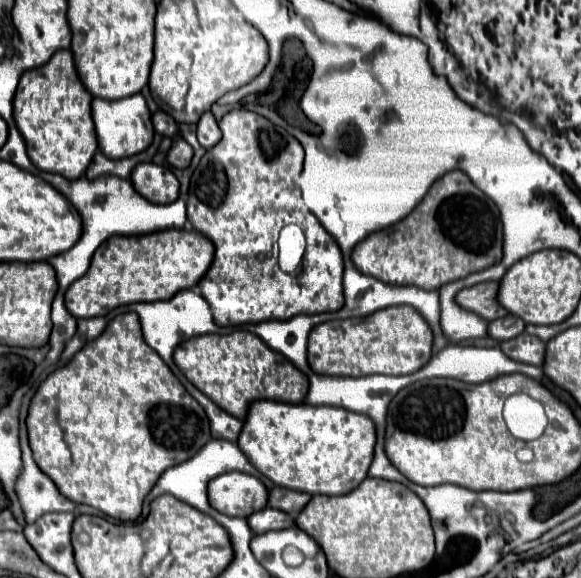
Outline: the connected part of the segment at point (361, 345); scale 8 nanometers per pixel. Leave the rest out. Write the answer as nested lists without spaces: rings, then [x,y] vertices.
[[[392,306],[364,318],[330,320],[316,326],[310,334],[310,366],[330,376],[368,376],[368,374],[414,374],[432,358],[434,336],[430,324],[412,306]]]

